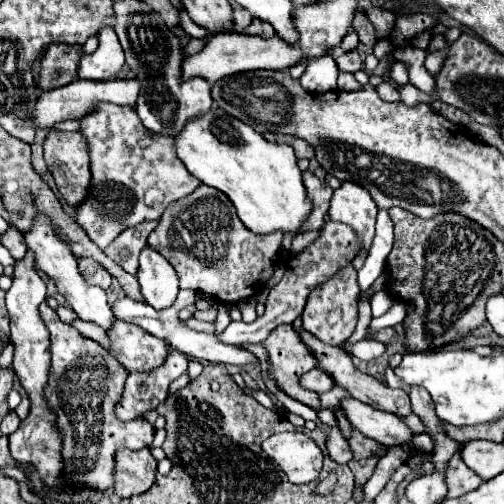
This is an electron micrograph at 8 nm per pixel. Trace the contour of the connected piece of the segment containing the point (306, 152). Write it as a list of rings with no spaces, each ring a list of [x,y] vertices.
[[[275,136],[275,142],[281,142],[281,144],[289,144],[289,146],[293,146],[293,150],[295,150],[295,156],[297,158],[313,158],[315,154],[313,154],[313,148],[309,146],[309,144],[305,144],[305,140],[299,140],[299,138],[295,138],[295,136]]]

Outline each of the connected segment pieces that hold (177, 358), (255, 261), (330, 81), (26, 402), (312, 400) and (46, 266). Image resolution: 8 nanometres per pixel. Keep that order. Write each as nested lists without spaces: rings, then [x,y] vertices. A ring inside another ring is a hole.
[[[171,348],[159,368],[143,374],[131,372],[125,382],[125,390],[115,404],[115,416],[123,422],[129,422],[145,416],[149,410],[155,410],[165,402],[169,384],[187,370],[187,364],[189,356],[185,352],[179,352],[177,348]]]
[[[201,184],[189,196],[169,204],[159,226],[149,234],[147,244],[165,254],[173,264],[181,288],[199,290],[217,296],[217,300],[225,304],[235,304],[255,296],[271,278],[281,240],[283,232],[271,232],[267,236],[249,232],[237,218],[231,200],[223,192]]]
[[[323,56],[307,62],[307,68],[299,78],[299,82],[305,90],[321,94],[337,88],[337,74],[339,74],[339,68],[335,60],[331,56]]]
[[[15,378],[15,382],[13,383],[13,389],[19,391],[22,396],[22,401],[20,404],[15,408],[16,414],[19,416],[21,420],[25,419],[29,412],[30,412],[30,400],[27,397],[27,393],[24,388],[21,386],[18,378]]]
[[[281,324],[281,326],[277,326],[277,328],[267,336],[267,340],[263,342],[263,346],[265,346],[265,350],[267,350],[269,374],[271,374],[271,378],[275,380],[277,388],[279,388],[281,392],[285,392],[287,396],[291,396],[291,398],[295,398],[295,400],[299,400],[299,402],[311,406],[313,410],[319,410],[319,408],[321,408],[319,396],[317,396],[315,392],[303,390],[303,388],[297,384],[299,376],[305,374],[305,372],[309,372],[311,368],[316,368],[317,362],[313,360],[313,356],[309,356],[309,348],[305,348],[305,344],[301,342],[301,338],[299,338],[299,334],[295,332],[295,328],[293,328],[291,324]]]
[[[37,212],[35,218],[33,218],[33,226],[29,232],[25,232],[25,244],[27,244],[27,250],[31,250],[35,254],[35,264],[41,272],[45,272],[57,286],[57,290],[65,296],[65,300],[69,302],[69,306],[77,312],[79,318],[83,320],[91,320],[95,324],[99,324],[101,328],[109,330],[111,324],[113,324],[113,312],[107,304],[107,296],[105,296],[105,290],[103,288],[97,288],[97,286],[91,286],[91,284],[85,284],[85,278],[81,276],[79,272],[79,264],[77,264],[77,256],[75,252],[71,250],[71,246],[59,236],[53,220],[43,214],[43,212]]]

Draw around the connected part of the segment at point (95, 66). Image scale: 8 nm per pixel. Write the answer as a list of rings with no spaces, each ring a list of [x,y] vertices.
[[[103,26],[97,34],[99,48],[93,54],[87,54],[81,58],[79,64],[79,78],[87,80],[109,80],[115,78],[125,60],[123,60],[123,48],[119,44],[119,38],[113,28]]]

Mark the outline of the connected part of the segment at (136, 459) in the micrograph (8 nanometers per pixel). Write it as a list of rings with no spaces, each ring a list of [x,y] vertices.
[[[121,448],[115,454],[115,484],[113,492],[121,498],[147,492],[155,480],[157,460],[151,456],[151,448],[129,450]]]

